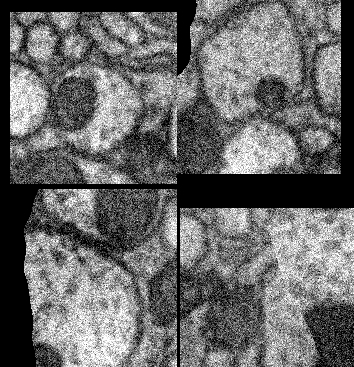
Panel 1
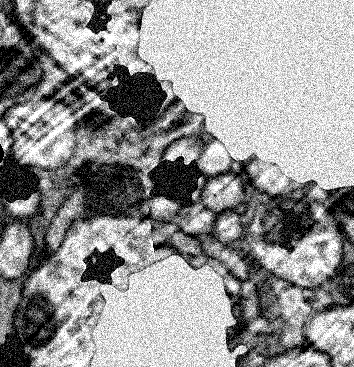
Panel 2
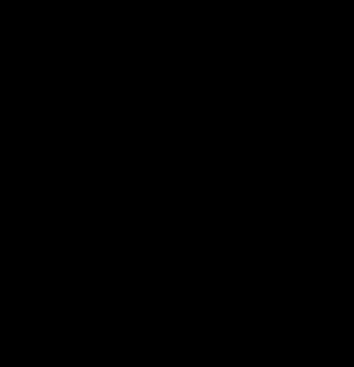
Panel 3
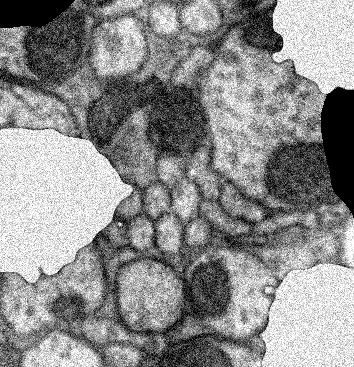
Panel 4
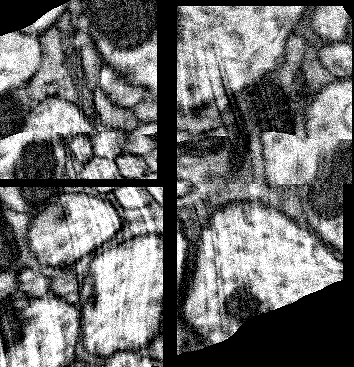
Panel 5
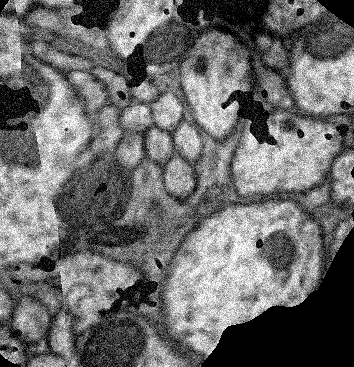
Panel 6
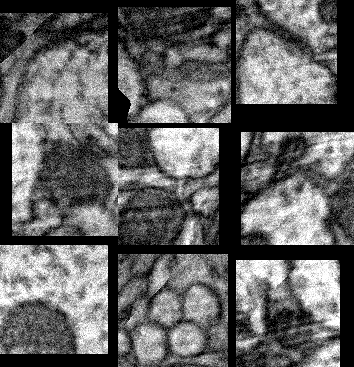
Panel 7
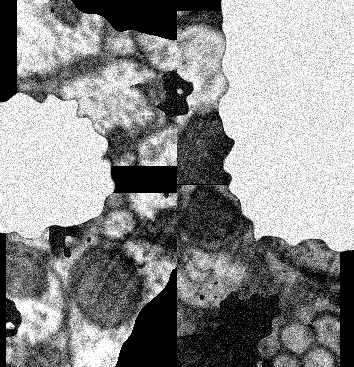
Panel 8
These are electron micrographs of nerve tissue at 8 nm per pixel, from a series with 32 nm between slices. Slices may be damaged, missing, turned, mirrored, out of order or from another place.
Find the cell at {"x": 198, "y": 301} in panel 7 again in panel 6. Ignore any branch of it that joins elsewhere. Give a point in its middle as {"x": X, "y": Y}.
{"x": 180, "y": 176}

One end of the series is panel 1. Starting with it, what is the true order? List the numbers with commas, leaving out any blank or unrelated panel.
1, 4, 7, 2, 8, 5, 6

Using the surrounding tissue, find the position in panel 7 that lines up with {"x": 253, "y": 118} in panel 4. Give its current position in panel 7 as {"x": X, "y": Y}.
{"x": 84, "y": 285}

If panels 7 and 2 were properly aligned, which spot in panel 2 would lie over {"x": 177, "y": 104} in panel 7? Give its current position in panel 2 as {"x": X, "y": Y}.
{"x": 307, "y": 322}

